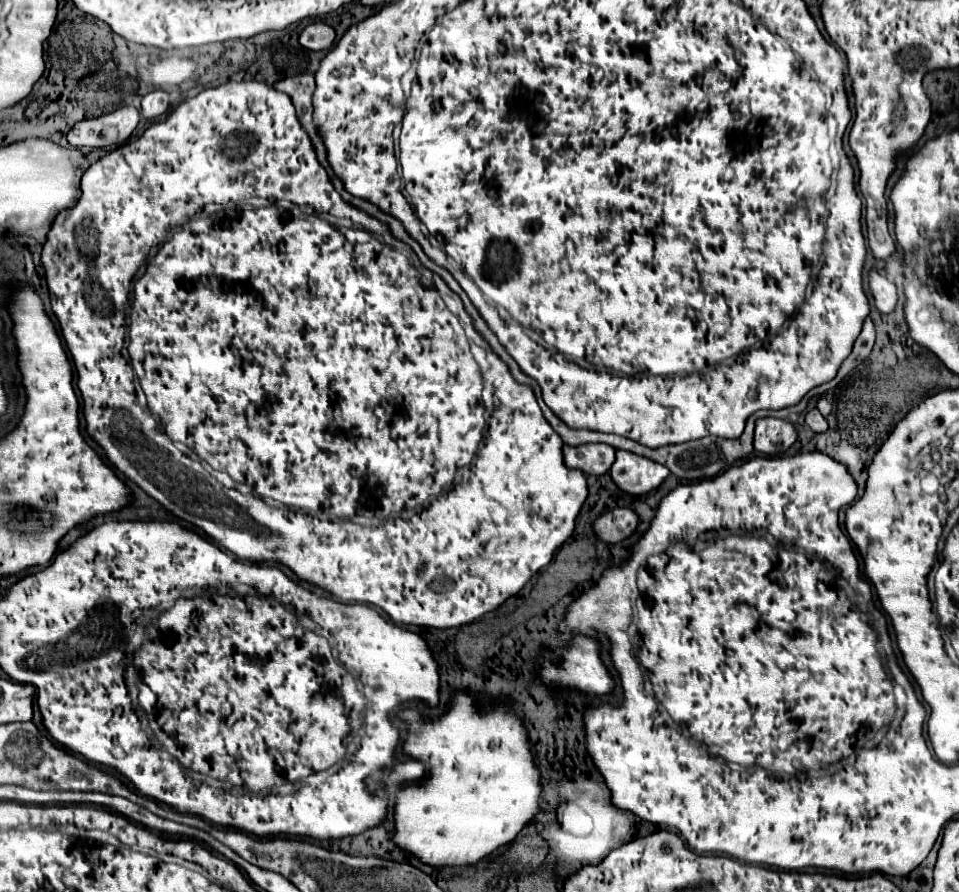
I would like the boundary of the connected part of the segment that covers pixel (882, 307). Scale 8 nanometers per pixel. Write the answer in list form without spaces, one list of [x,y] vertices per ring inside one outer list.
[[[877,270],[869,271],[869,291],[879,313],[891,313],[897,305],[897,287],[881,277]]]

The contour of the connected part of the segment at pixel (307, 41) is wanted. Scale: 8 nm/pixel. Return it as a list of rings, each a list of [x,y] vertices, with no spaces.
[[[311,23],[299,35],[299,43],[311,51],[329,49],[333,45],[333,39],[335,39],[335,31],[325,23]]]

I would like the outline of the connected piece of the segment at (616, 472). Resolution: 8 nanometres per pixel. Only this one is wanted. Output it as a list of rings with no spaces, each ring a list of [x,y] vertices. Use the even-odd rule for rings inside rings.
[[[615,451],[615,463],[609,473],[621,491],[631,495],[643,495],[659,487],[667,479],[669,469],[641,455],[633,455],[629,451]]]

